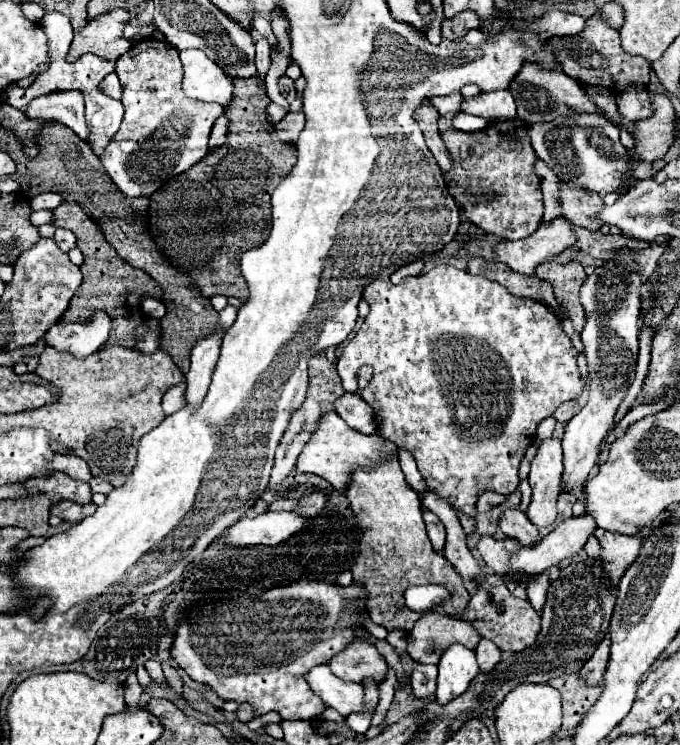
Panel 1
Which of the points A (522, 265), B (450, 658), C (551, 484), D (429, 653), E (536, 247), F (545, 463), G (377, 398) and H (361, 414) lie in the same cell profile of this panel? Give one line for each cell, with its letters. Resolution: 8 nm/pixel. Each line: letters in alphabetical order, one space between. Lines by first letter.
A E
B
C F
D
G
H

